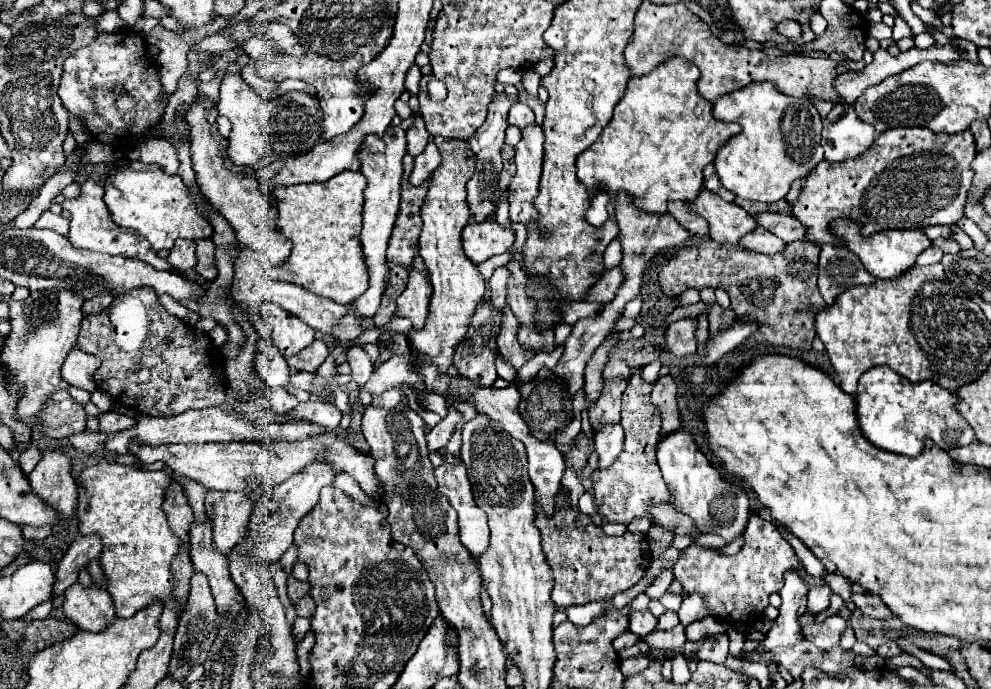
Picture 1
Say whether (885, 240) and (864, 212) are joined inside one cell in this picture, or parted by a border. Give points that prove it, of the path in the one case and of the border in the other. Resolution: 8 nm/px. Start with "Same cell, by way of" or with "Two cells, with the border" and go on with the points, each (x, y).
Two cells, with the border (843, 244), (843, 241), (830, 231), (829, 226), (834, 219), (846, 218), (860, 222), (864, 235), (873, 235), (888, 229), (922, 230)

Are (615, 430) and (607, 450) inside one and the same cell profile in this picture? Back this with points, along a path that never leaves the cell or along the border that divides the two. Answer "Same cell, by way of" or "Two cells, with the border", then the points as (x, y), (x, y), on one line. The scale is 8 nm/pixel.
Same cell, by way of (610, 451)

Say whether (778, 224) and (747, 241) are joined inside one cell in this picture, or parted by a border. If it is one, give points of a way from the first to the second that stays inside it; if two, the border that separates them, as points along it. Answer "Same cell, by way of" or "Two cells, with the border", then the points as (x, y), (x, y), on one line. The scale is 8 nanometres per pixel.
Two cells, with the border (758, 226), (765, 227), (774, 235), (777, 235), (781, 240), (784, 240), (784, 243), (787, 244)

